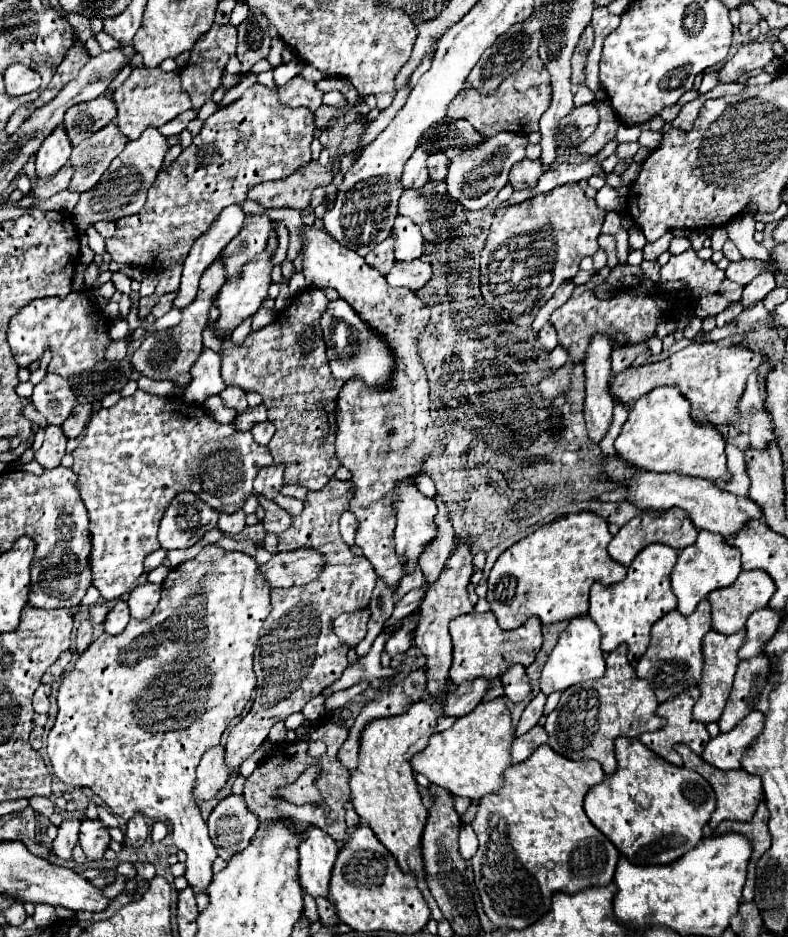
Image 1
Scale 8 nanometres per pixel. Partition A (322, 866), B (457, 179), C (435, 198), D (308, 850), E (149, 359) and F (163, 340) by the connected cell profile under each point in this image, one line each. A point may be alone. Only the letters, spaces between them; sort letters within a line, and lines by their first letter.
A D
B
C
E F

